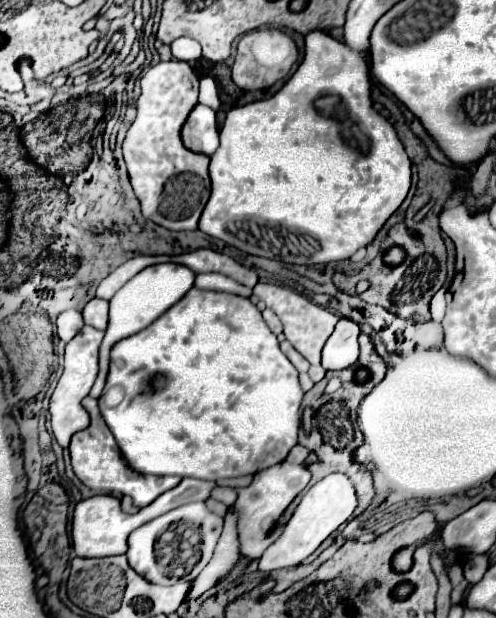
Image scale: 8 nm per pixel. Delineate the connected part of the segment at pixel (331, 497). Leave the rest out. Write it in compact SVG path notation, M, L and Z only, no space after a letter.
M328 474L322 480L318 480L314 486L310 486L304 494L300 504L296 506L292 518L288 520L284 532L276 542L272 542L262 558L258 560L260 572L280 570L280 568L294 568L298 566L306 556L310 556L340 524L344 524L356 508L356 492L352 482L346 474Z

